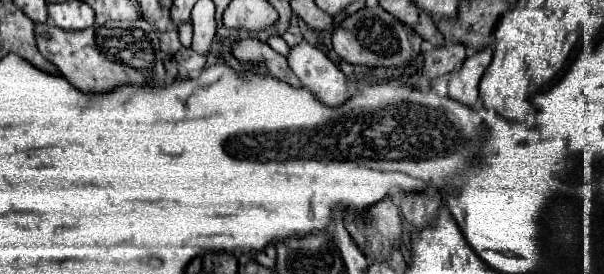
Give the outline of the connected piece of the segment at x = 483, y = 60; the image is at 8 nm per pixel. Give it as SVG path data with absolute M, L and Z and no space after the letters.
M490 48L470 54L466 58L466 62L458 70L454 70L454 74L450 74L448 98L474 108L474 104L478 102L478 82L480 82L484 70L488 68L490 60L492 60Z

